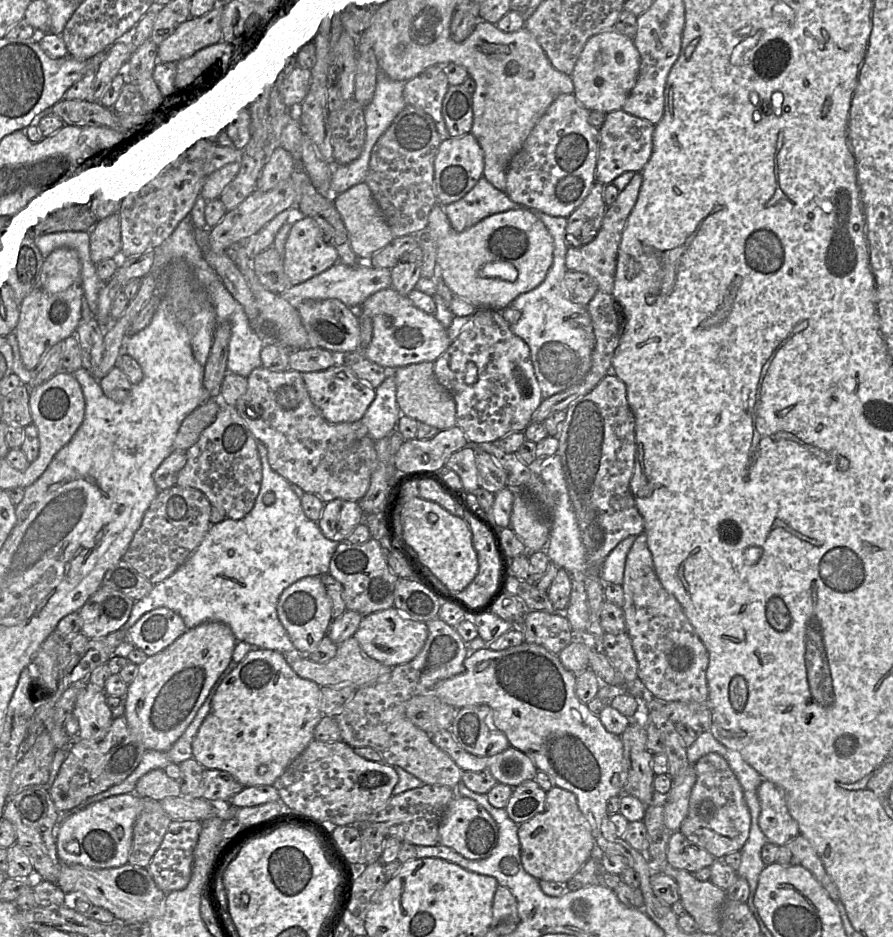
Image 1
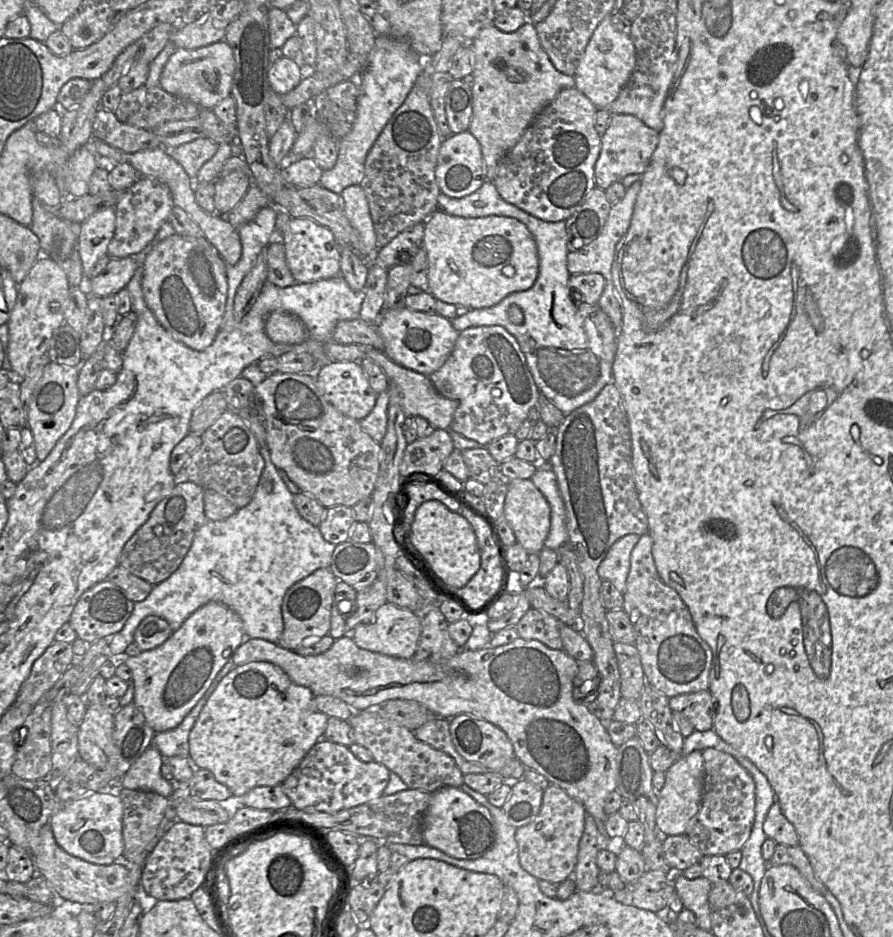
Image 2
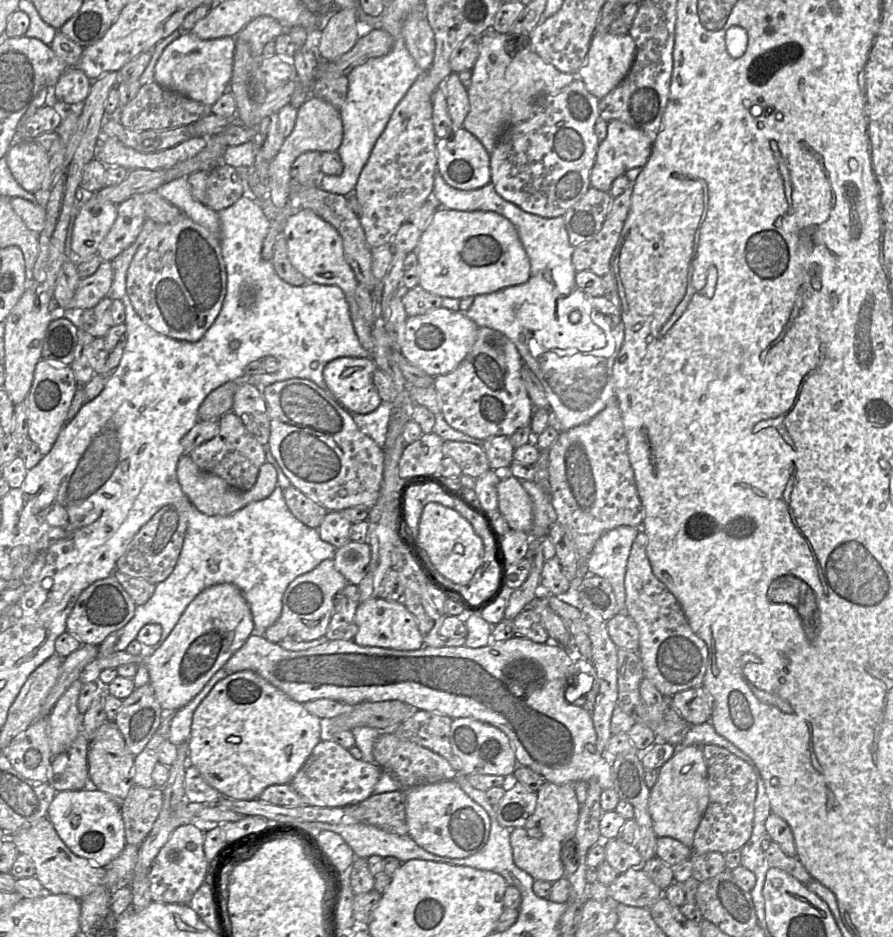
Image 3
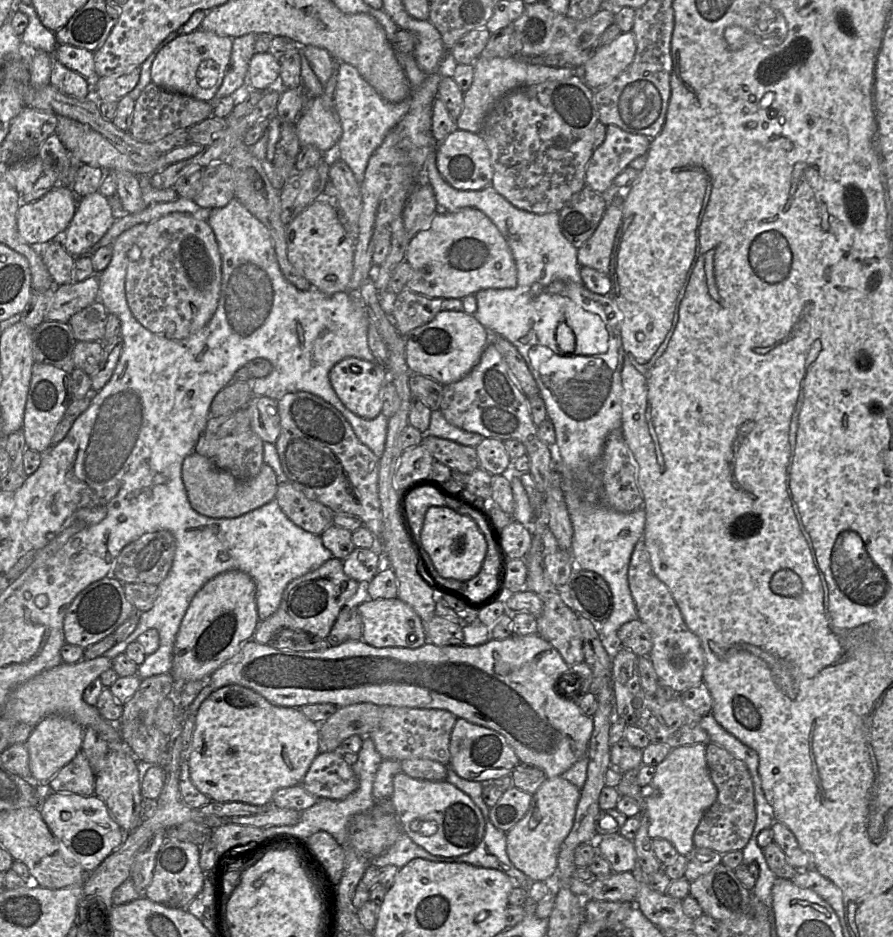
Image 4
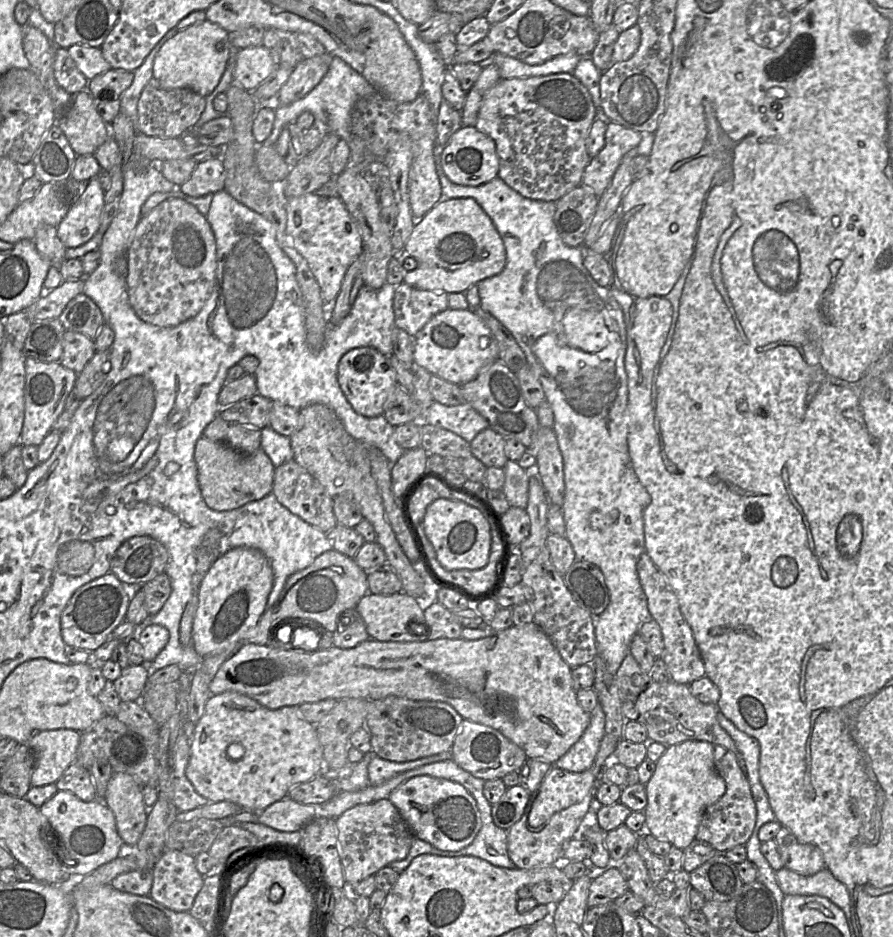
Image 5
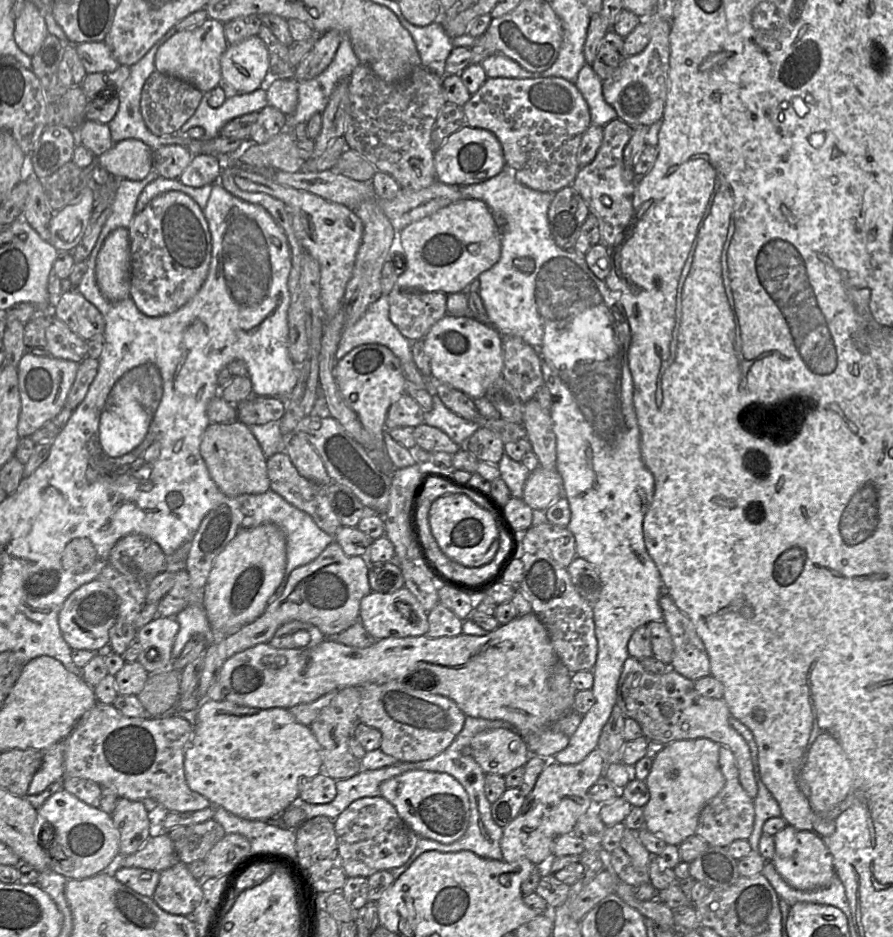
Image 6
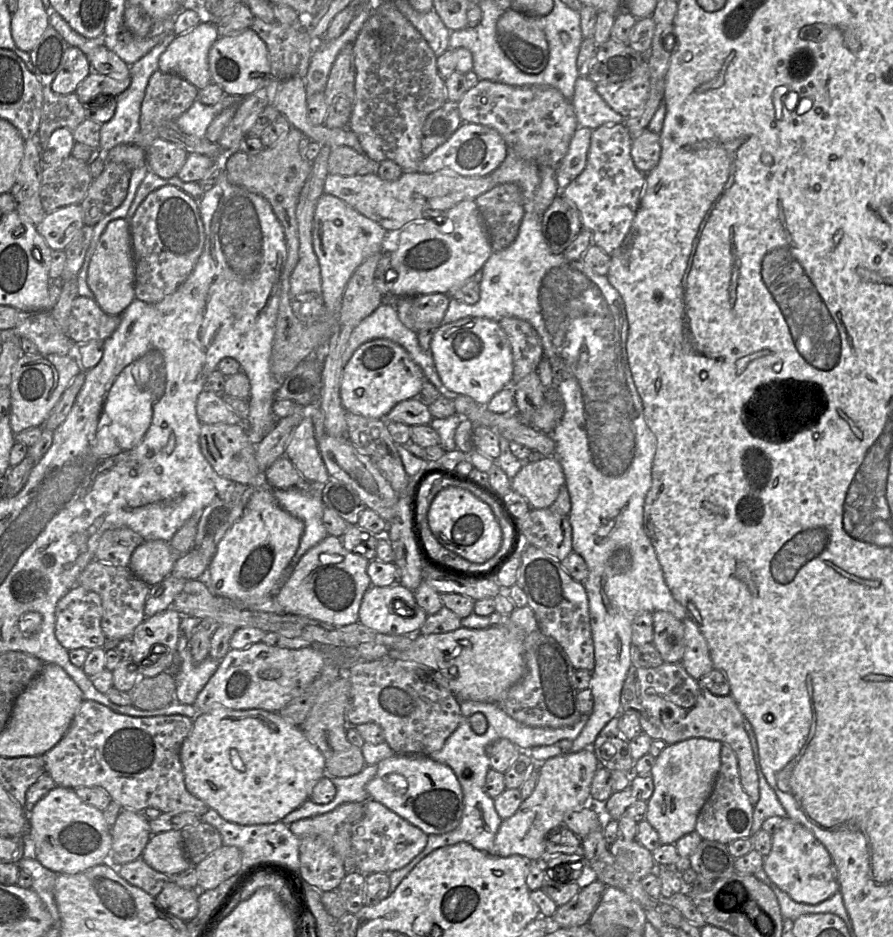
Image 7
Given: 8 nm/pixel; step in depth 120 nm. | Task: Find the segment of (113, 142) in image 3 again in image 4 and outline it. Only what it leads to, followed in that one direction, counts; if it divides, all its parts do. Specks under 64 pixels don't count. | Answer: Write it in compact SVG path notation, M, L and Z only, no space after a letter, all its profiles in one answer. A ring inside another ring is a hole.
M57 116L57 118L58 124L56 126L55 133L58 135L59 139L61 140L65 148L70 152L70 154L79 163L102 168L105 172L121 170L128 171L136 176L152 175L158 171L163 170L169 165L193 157L203 148L203 146L199 144L181 146L162 154L153 161L138 163L133 161L127 154L122 152L119 147L109 139L104 137L102 134L94 131L89 125L63 116Z

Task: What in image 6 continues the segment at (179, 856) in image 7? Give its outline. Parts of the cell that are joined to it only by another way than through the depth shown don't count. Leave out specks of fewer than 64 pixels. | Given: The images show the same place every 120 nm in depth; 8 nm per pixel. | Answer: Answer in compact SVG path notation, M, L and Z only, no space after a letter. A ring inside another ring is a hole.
M154 832L148 841L134 854L120 856L122 867L145 868L161 872L179 861L167 832Z

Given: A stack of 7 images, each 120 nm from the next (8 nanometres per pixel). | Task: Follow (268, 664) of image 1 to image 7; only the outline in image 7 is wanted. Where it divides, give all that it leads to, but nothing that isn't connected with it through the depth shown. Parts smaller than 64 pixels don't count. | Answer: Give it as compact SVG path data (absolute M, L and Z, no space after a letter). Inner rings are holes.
M218 707L207 712L199 712L193 719L192 729L180 749L186 789L194 796L216 810L225 820L240 825L272 824L288 815L309 799L313 786L326 774L325 759L319 749L307 738L301 726L284 719L278 712L263 709L234 710Z

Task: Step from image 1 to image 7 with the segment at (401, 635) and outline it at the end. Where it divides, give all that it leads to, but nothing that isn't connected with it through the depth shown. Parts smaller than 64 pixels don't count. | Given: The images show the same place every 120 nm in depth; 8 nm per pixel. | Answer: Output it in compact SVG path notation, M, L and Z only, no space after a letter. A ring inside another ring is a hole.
M402 584L371 585L363 595L358 615L358 621L364 626L389 635L415 635L428 616L417 604L413 591Z

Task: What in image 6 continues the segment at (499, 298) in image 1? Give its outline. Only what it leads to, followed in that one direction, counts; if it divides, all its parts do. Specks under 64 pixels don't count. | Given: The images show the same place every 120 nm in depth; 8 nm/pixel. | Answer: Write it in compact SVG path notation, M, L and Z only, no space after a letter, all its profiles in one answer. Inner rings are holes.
M461 199L449 204L399 232L406 267L395 288L417 292L463 292L501 256L501 233L487 204L478 199Z

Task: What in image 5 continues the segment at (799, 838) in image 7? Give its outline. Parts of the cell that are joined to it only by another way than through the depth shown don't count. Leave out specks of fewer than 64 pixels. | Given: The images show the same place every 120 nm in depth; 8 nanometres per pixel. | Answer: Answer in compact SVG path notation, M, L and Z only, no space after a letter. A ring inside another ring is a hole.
M785 826L778 831L775 840L784 868L803 876L810 876L825 868L821 850L812 844L800 843Z

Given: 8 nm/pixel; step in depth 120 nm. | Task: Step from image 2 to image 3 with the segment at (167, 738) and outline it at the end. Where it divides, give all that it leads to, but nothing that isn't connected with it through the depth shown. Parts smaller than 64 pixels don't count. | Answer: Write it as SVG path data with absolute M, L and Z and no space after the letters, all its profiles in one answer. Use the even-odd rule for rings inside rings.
M222 667L187 705L172 713L168 735L168 740L172 744L176 746L187 744L191 734L191 725L195 710L208 696L214 686L227 676L227 671Z

